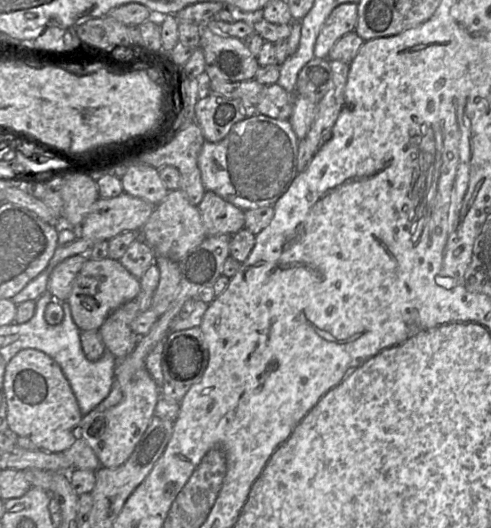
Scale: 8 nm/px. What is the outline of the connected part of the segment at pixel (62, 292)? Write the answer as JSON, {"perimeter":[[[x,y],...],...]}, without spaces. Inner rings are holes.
{"perimeter":[[[73,255],[60,262],[50,274],[47,292],[58,302],[65,302],[71,293],[73,281],[88,255]]]}

